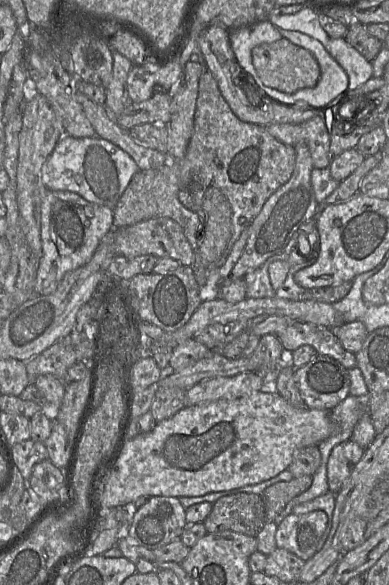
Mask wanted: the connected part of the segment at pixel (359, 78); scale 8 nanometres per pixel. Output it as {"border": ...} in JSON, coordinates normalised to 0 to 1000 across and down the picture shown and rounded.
{"border":[[[851,65],[838,85],[895,128],[895,154],[910,154],[959,132],[959,113],[887,65]]]}

